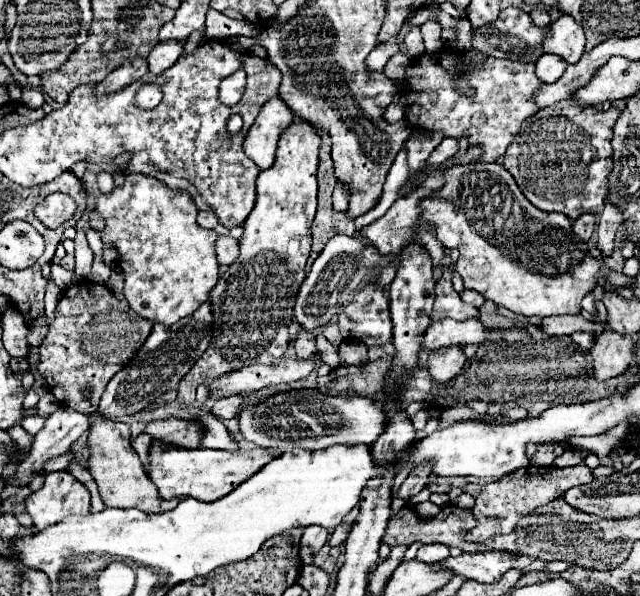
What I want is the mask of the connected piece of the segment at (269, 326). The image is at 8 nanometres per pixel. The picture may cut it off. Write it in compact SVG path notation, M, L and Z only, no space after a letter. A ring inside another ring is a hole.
M295 117L293 123L287 127L287 131L279 137L279 147L277 147L277 157L273 167L265 169L257 177L257 203L243 223L245 235L239 241L241 255L239 259L229 265L225 275L219 279L215 289L211 291L211 309L215 315L215 333L211 339L209 349L197 359L197 363L191 367L191 371L181 379L179 383L179 397L177 401L187 407L189 413L193 413L205 427L205 437L203 437L203 447L211 449L227 449L227 451L237 451L239 443L229 435L227 427L215 419L215 417L205 417L199 415L191 405L195 405L195 389L197 385L211 385L219 375L243 367L243 363L263 363L271 365L275 359L283 357L291 337L289 337L289 323L293 321L293 303L297 297L297 291L305 279L305 263L311 251L311 221L315 217L317 209L317 157L319 157L319 147L321 147L321 137L317 135L315 127L311 127L309 121Z

